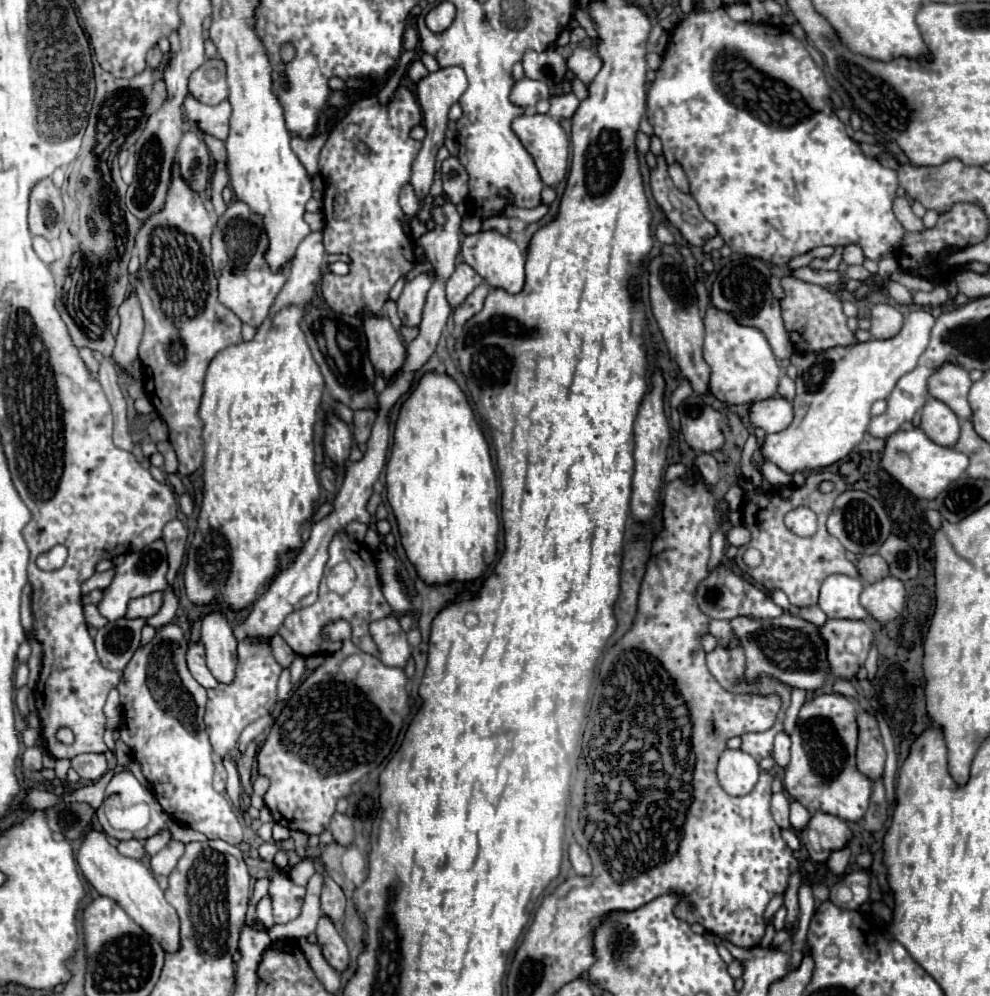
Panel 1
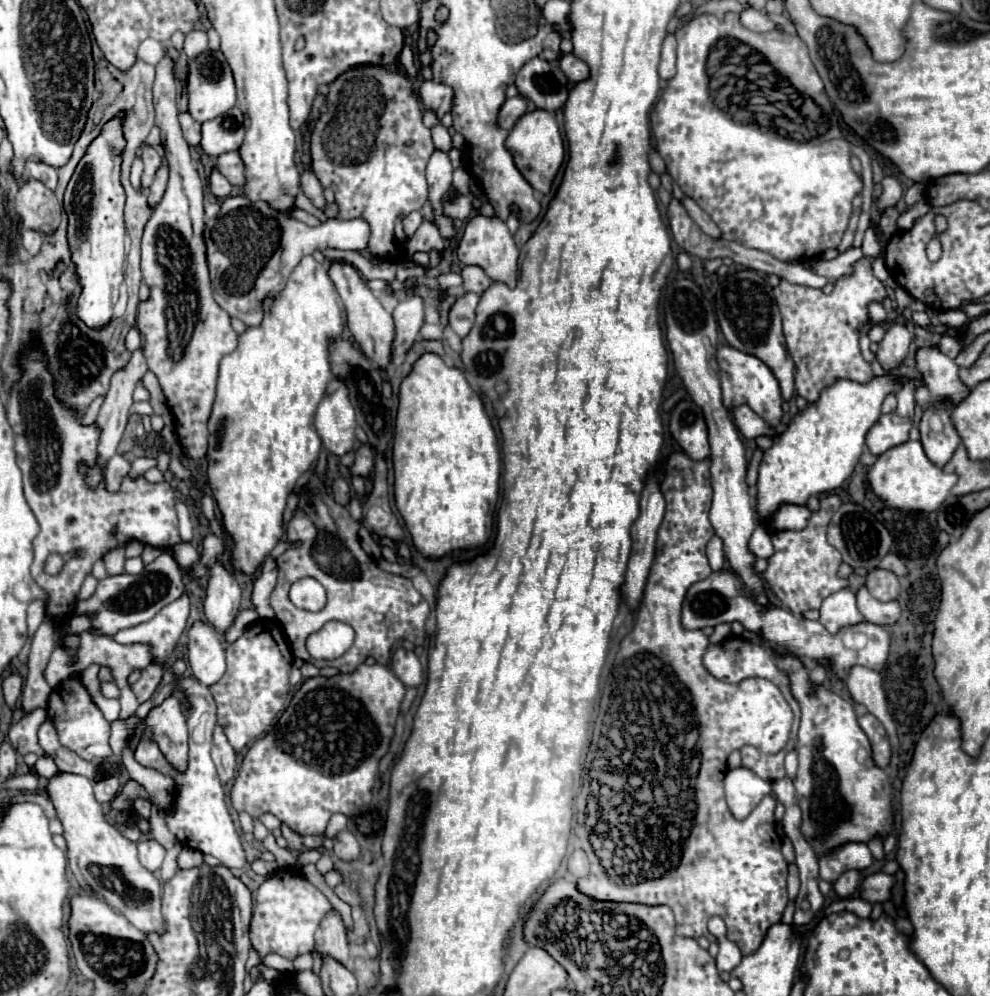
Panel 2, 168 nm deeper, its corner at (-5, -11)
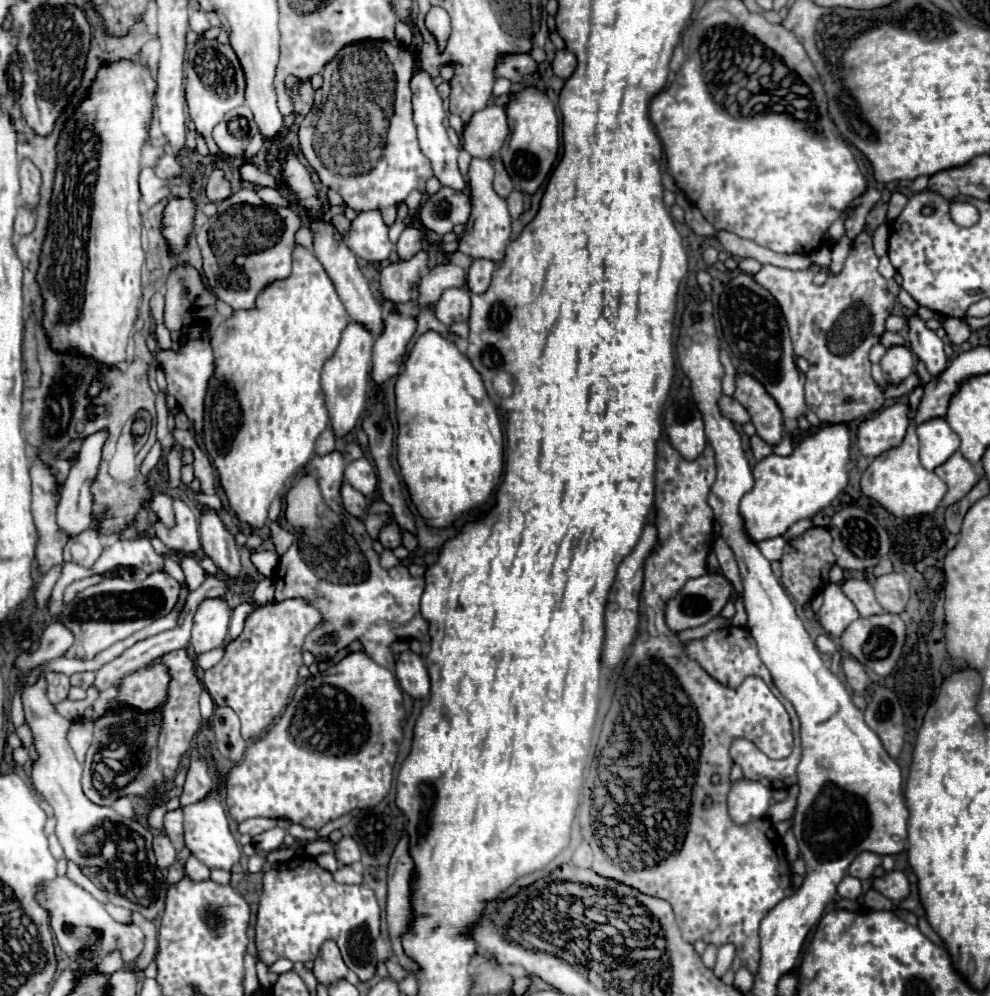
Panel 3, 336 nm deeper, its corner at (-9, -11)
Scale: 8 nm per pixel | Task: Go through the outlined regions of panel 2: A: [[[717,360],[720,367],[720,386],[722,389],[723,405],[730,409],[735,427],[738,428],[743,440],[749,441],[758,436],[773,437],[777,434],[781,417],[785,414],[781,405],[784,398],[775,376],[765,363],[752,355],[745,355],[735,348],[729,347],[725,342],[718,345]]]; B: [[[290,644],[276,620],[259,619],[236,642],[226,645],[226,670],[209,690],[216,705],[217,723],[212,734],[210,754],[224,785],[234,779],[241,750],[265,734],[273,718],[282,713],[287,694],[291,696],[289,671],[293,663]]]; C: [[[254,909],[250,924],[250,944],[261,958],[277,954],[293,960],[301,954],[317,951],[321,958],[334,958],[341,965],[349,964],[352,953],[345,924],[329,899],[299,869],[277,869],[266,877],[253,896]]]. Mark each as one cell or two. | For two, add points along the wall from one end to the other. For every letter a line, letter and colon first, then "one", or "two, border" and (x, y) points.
A: two, border (731, 410), (736, 405), (746, 404), (767, 424), (777, 430)
B: two, border (218, 722), (224, 730), (228, 741), (240, 754)
C: two, border (333, 908), (319, 922), (313, 935), (314, 950)

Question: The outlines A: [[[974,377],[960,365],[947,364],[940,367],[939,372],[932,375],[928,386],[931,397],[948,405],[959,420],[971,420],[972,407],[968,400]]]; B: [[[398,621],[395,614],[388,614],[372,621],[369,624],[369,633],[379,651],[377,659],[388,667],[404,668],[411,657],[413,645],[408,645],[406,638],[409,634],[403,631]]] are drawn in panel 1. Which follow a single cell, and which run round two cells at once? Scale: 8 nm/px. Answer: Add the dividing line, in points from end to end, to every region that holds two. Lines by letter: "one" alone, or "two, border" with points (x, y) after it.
A: one
B: one

